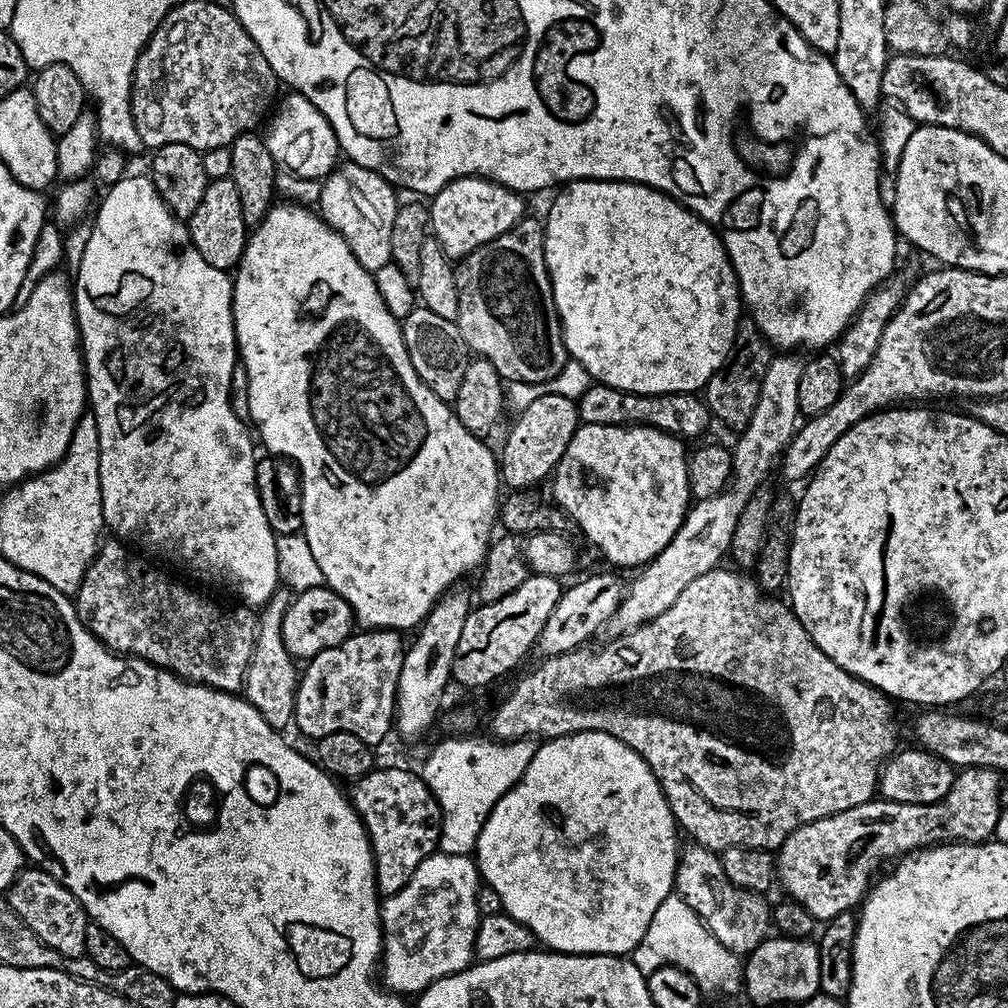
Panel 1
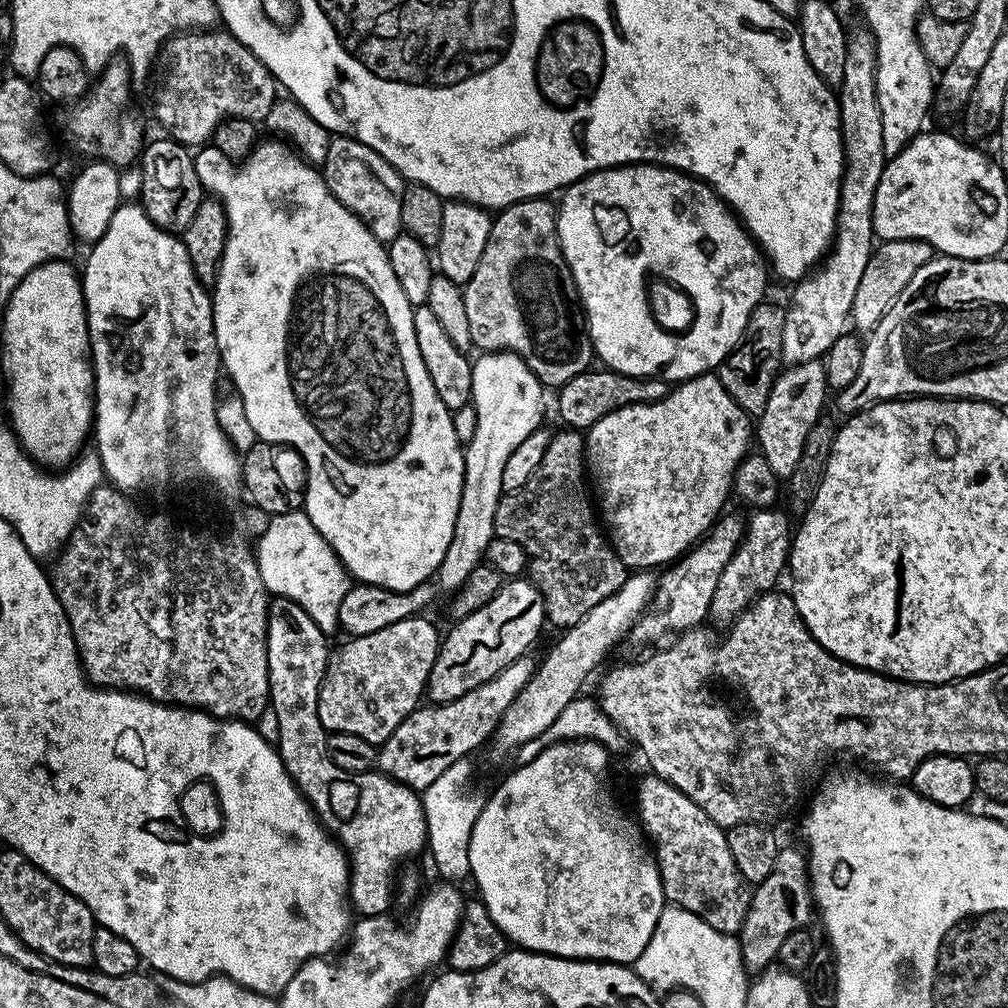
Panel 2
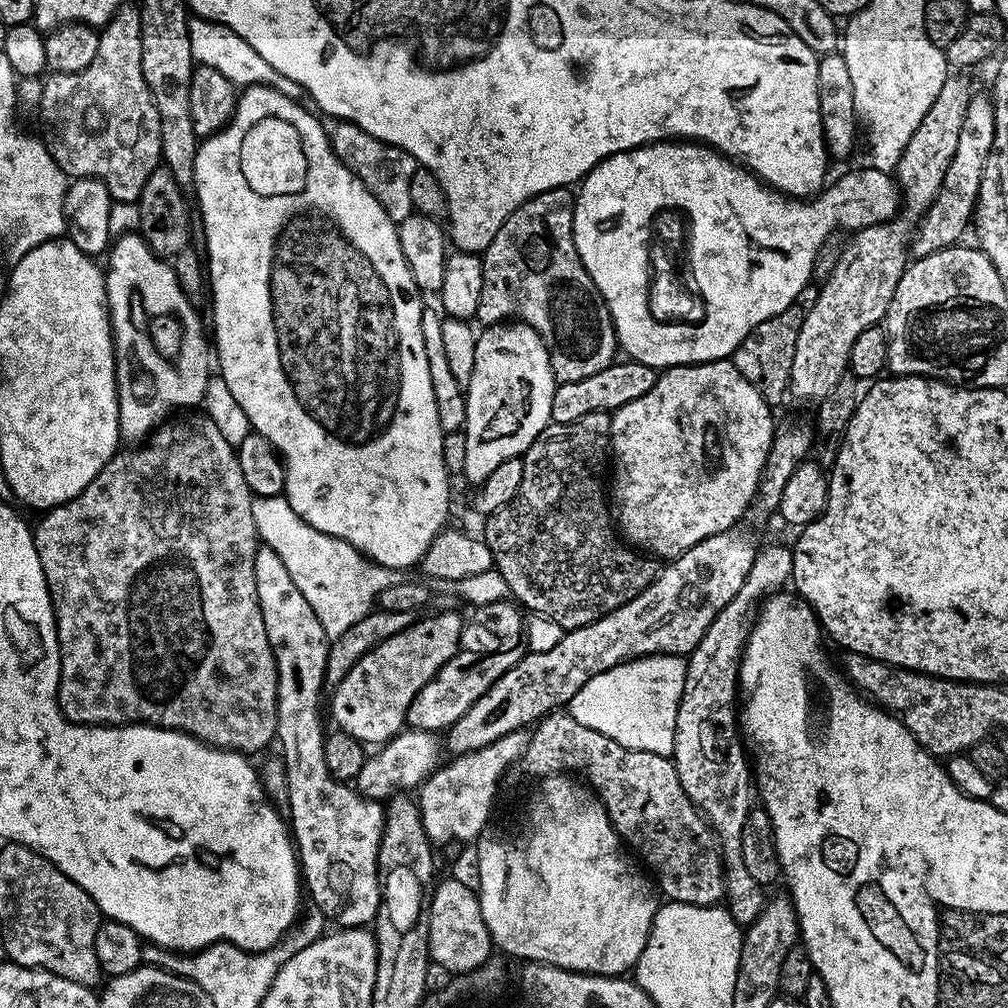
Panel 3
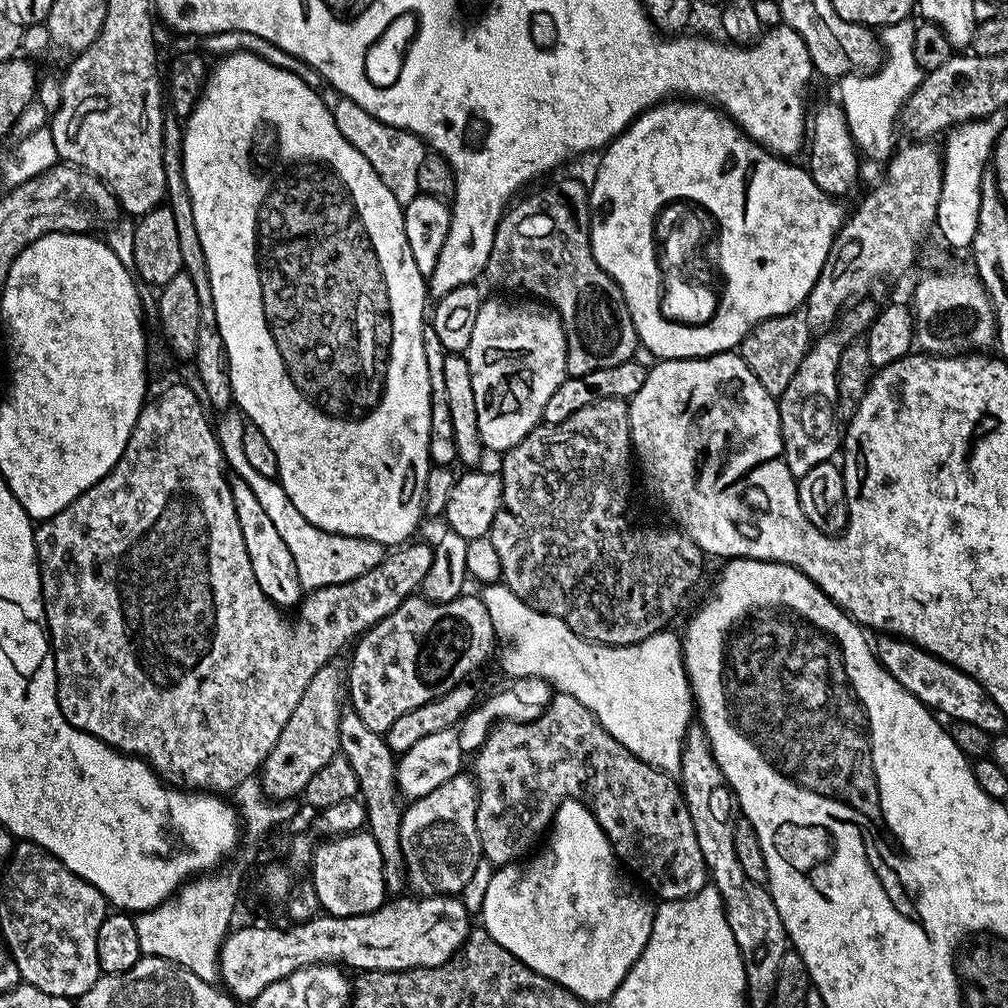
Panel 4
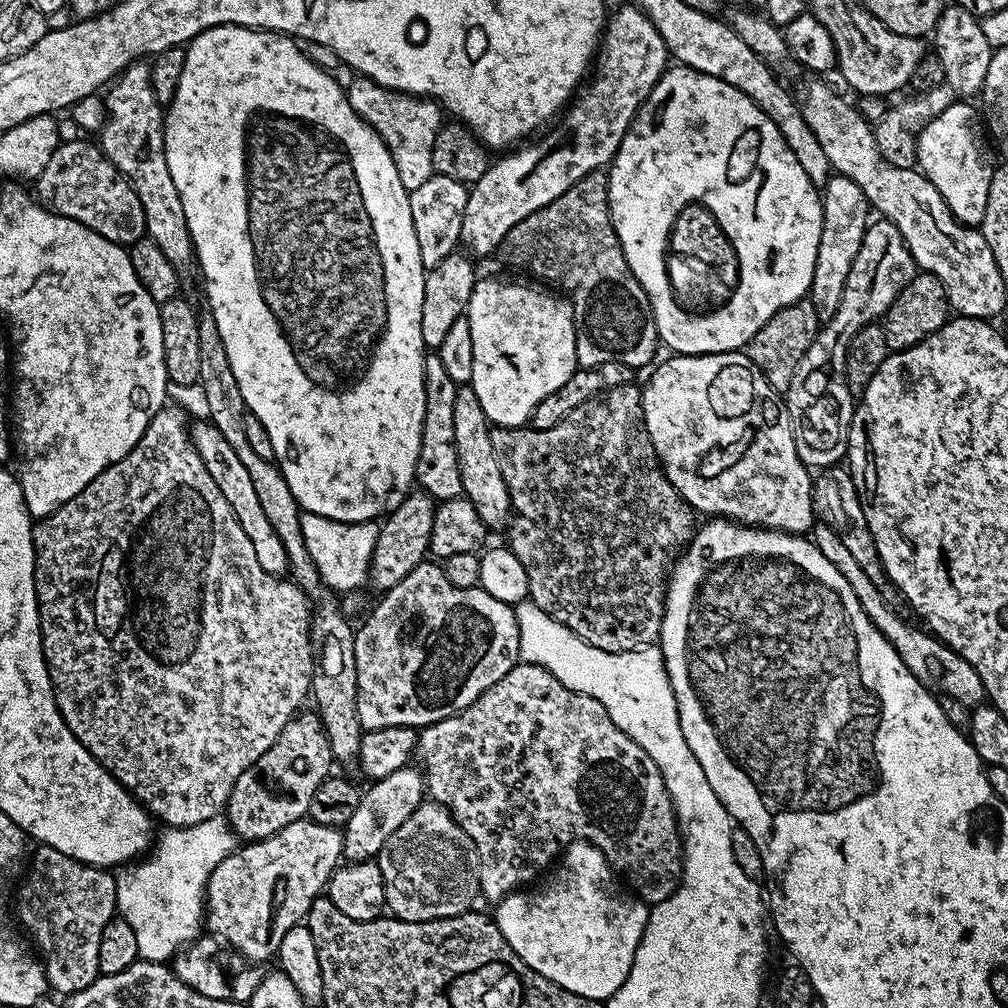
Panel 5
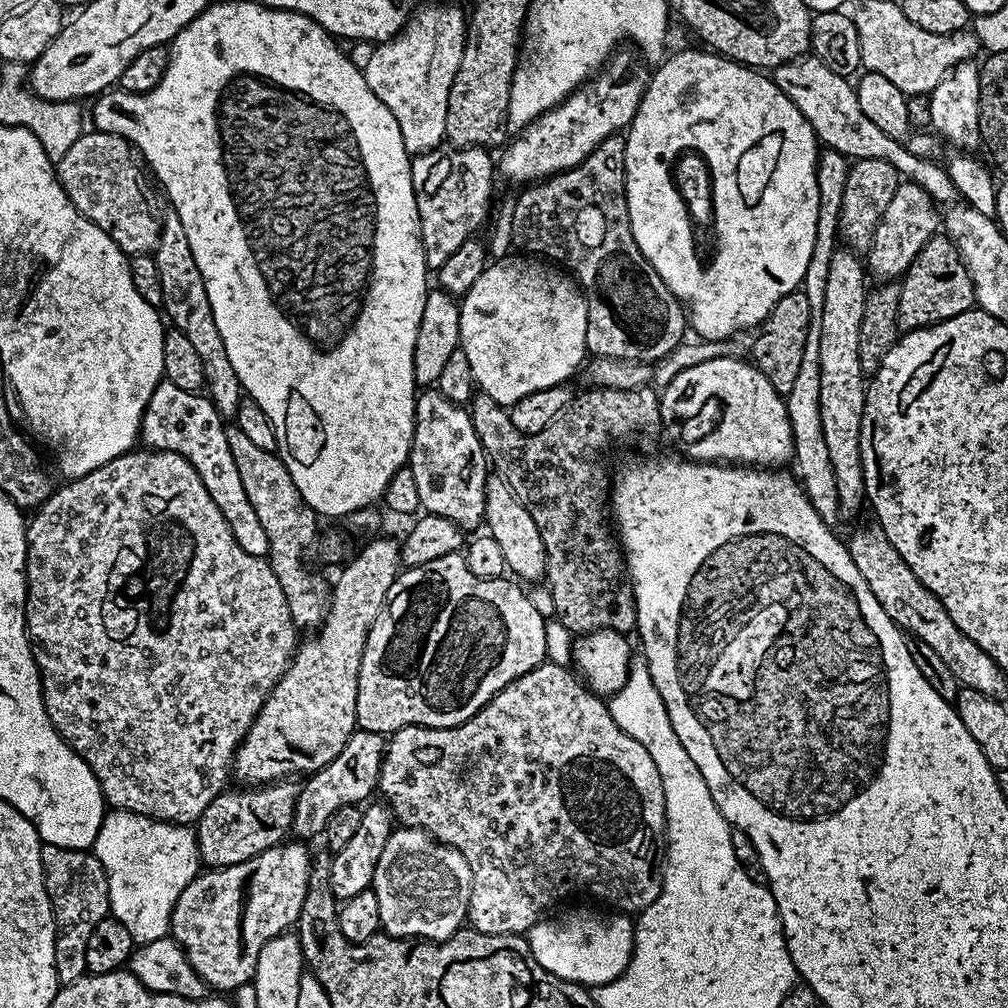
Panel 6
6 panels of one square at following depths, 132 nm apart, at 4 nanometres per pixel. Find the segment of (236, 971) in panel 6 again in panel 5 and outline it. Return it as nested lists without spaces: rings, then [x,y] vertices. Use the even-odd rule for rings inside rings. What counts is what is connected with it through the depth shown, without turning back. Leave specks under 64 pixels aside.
[[[302,819],[298,822],[290,822],[290,826],[286,826],[282,830],[278,830],[278,834],[274,834],[265,840],[245,843],[244,848],[240,848],[237,852],[232,852],[229,856],[224,856],[220,861],[212,864],[212,873],[208,879],[206,889],[206,899],[204,902],[203,915],[206,917],[206,928],[209,933],[221,937],[225,944],[232,949],[233,952],[240,953],[245,960],[249,962],[265,962],[264,960],[272,960],[276,951],[282,946],[282,938],[286,938],[286,930],[290,930],[294,925],[301,923],[307,917],[310,906],[314,902],[316,896],[321,895],[328,887],[328,880],[333,872],[336,871],[341,863],[344,854],[344,833],[341,829],[324,826],[310,819]]]

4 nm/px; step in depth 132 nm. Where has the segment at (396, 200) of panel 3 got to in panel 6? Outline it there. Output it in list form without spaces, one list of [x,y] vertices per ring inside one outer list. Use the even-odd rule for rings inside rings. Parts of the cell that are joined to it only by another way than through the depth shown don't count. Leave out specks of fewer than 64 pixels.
[[[424,4],[413,11],[408,21],[404,23],[400,33],[393,36],[391,40],[383,41],[368,56],[368,61],[363,61],[362,71],[366,78],[366,86],[370,86],[370,90],[374,90],[374,94],[383,102],[390,110],[390,114],[394,114],[394,118],[398,122],[398,130],[402,130],[402,142],[406,146],[406,150],[410,154],[419,154],[429,152],[431,148],[441,147],[445,143],[446,137],[446,102],[450,98],[450,82],[454,82],[454,74],[458,74],[458,62],[462,62],[462,54],[464,53],[464,42],[466,39],[466,12],[460,8],[455,8],[452,4]]]

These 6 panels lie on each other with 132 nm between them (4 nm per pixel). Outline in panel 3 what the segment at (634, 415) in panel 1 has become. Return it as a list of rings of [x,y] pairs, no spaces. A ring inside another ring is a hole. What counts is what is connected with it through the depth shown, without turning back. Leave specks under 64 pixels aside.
[[[631,358],[625,359],[625,364],[614,362],[606,366],[606,370],[598,370],[598,374],[590,374],[590,378],[578,378],[578,382],[557,383],[552,403],[553,424],[569,424],[581,420],[591,412],[613,413],[617,408],[626,406],[626,402],[634,402],[634,398],[642,398],[642,394],[654,386],[657,369],[646,366]]]

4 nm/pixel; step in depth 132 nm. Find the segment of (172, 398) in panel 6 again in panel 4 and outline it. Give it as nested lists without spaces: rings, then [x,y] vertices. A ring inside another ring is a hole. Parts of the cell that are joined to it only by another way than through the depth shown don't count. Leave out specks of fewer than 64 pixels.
[[[236,478],[231,481],[231,486],[238,526],[242,526],[242,538],[246,542],[246,554],[250,554],[250,566],[254,566],[254,578],[258,578],[262,594],[266,594],[266,598],[270,598],[270,602],[274,602],[282,610],[295,609],[302,599],[302,587],[289,547],[282,542],[277,527],[246,482]]]

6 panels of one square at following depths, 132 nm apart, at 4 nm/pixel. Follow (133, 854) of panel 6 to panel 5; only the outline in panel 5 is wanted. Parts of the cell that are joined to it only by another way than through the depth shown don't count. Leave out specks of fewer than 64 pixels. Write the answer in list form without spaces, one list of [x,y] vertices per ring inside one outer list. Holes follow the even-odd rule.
[[[198,822],[189,828],[168,828],[161,836],[159,833],[154,847],[139,863],[129,863],[115,873],[116,910],[119,919],[130,922],[130,930],[134,930],[139,959],[171,961],[185,944],[201,935],[206,889],[212,873],[212,864],[208,860],[208,830],[209,822]]]

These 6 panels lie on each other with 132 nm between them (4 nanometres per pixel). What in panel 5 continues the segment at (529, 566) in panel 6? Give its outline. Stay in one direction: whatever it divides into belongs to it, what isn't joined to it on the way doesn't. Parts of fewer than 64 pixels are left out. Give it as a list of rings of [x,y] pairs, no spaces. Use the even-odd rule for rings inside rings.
[[[459,385],[454,402],[454,438],[463,495],[472,503],[474,510],[478,510],[478,518],[482,518],[484,527],[488,530],[503,529],[513,515],[506,478],[502,478],[502,466],[498,466],[494,442],[490,442],[492,430],[493,425],[486,418],[486,410],[482,410],[482,402],[478,402],[478,394],[474,394],[471,385]]]

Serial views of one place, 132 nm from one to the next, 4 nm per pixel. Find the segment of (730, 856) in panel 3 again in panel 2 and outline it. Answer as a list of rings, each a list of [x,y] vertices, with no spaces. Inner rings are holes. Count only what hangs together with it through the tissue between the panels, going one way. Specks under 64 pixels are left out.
[[[764,506],[753,512],[756,513],[747,519],[744,539],[726,564],[726,570],[722,570],[722,578],[718,578],[718,590],[714,590],[710,616],[723,626],[737,620],[760,593],[773,591],[779,585],[776,583],[780,575],[785,575],[788,567],[788,553],[794,535],[793,529],[788,529],[789,513],[775,512],[772,506]]]

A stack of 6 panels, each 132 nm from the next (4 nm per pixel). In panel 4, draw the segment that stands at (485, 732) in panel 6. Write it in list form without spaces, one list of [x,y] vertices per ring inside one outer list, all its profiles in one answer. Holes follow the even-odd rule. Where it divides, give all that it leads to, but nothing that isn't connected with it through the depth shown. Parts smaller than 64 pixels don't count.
[[[556,694],[549,702],[548,709],[533,720],[505,720],[497,723],[484,739],[484,745],[474,753],[473,760],[476,761],[473,762],[470,772],[476,781],[476,825],[478,826],[480,851],[483,859],[487,863],[489,860],[492,866],[515,864],[521,858],[527,857],[537,847],[536,839],[540,835],[541,839],[549,831],[552,815],[558,810],[560,803],[563,800],[580,800],[591,810],[598,826],[602,826],[602,830],[608,835],[608,840],[612,843],[612,849],[615,850],[616,858],[621,865],[629,873],[636,872],[637,877],[635,876],[635,879],[641,885],[649,884],[660,895],[659,899],[661,901],[684,900],[687,896],[693,896],[701,892],[709,883],[708,867],[702,858],[702,849],[698,847],[698,834],[694,834],[694,822],[690,822],[690,810],[686,806],[679,783],[669,773],[662,772],[660,769],[642,762],[642,758],[630,754],[630,750],[626,750],[626,746],[622,746],[622,742],[618,742],[618,738],[614,738],[614,734],[610,734],[603,728],[596,715],[586,706],[582,706],[582,702],[578,702],[578,698]]]

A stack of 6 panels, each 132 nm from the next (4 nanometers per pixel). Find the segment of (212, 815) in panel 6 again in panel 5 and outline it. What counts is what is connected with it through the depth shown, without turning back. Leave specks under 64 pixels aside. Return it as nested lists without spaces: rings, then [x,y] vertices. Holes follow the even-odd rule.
[[[312,710],[297,713],[262,758],[238,774],[226,805],[229,826],[241,836],[241,841],[255,842],[278,834],[290,822],[305,819],[314,790],[328,779],[333,768],[332,751],[320,717]]]

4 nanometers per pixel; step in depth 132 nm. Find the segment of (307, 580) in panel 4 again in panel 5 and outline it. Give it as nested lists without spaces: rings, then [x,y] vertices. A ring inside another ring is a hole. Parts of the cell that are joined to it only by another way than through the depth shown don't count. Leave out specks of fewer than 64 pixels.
[[[313,512],[301,513],[300,521],[303,540],[310,551],[311,560],[329,589],[354,590],[352,588],[367,581],[371,571],[374,546],[380,533],[377,521],[342,523],[336,519],[322,518]]]

